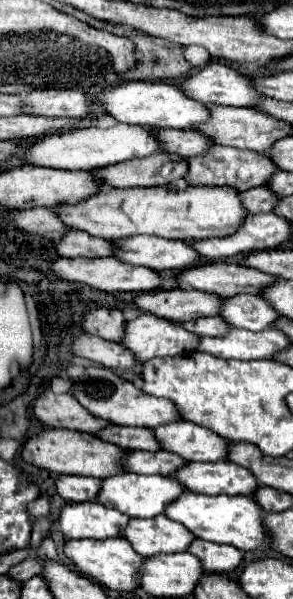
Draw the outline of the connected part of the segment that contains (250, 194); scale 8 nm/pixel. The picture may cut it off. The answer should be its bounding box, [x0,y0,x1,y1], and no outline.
[241,185,277,213]

